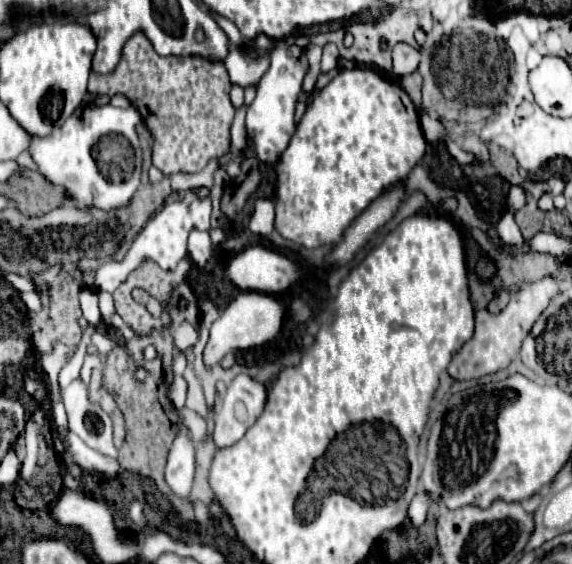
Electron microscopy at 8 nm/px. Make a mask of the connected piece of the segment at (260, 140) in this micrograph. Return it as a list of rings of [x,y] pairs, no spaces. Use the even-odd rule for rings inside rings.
[[[287,38],[287,44],[279,42],[273,48],[269,70],[259,80],[257,96],[253,104],[247,108],[247,138],[255,146],[255,152],[261,162],[277,162],[295,132],[293,112],[299,98],[299,84],[303,82],[309,64],[307,64],[305,48],[293,42],[295,38]]]

